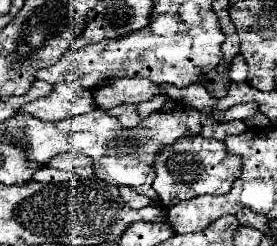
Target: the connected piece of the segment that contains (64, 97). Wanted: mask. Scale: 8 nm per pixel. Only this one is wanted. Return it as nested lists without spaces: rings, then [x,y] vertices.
[[[58,82],[54,84],[50,96],[40,98],[32,104],[26,104],[22,112],[28,112],[40,120],[58,122],[58,120],[92,112],[92,108],[96,108],[96,104],[92,100],[90,90],[80,88],[76,84],[68,84],[68,82]]]

